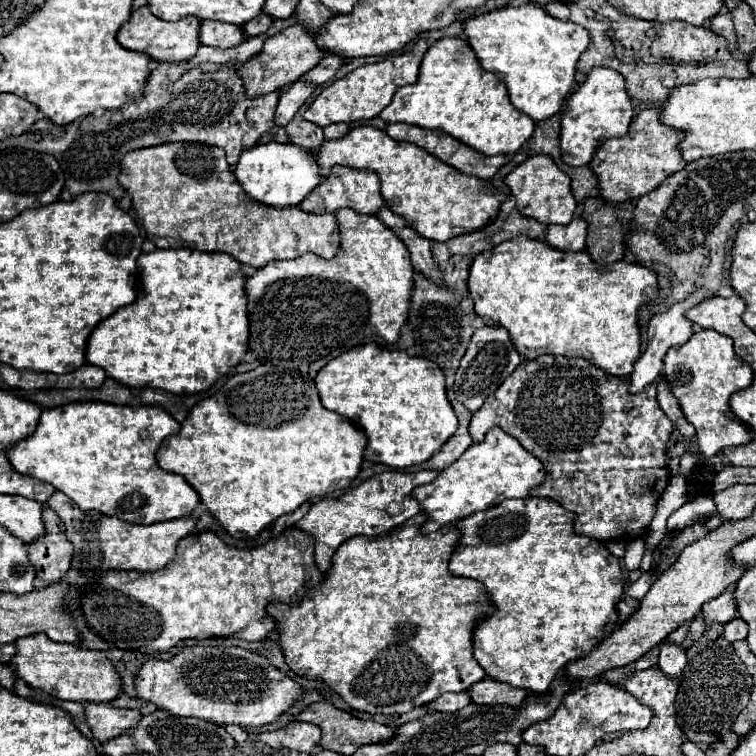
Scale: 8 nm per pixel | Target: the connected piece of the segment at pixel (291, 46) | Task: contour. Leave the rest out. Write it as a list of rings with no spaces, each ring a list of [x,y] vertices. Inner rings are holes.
[[[296,22],[294,26],[278,32],[276,36],[270,36],[264,42],[264,48],[258,56],[254,56],[248,64],[238,68],[240,78],[244,80],[246,94],[248,96],[260,96],[274,90],[280,90],[296,80],[300,80],[308,70],[312,70],[322,58],[326,56],[326,50],[316,44],[316,36],[310,34],[304,24]]]

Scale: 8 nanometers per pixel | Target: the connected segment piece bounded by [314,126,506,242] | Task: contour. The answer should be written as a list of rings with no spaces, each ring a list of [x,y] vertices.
[[[372,126],[352,128],[338,140],[326,140],[314,154],[320,176],[326,176],[332,166],[350,166],[358,170],[374,170],[380,178],[380,192],[386,204],[410,224],[420,236],[436,242],[446,242],[454,236],[480,230],[496,220],[506,196],[498,192],[490,180],[468,176],[450,168],[424,148],[410,142],[392,140],[384,130]]]

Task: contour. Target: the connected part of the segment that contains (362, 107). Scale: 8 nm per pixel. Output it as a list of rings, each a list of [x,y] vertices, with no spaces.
[[[420,38],[414,48],[406,54],[398,54],[392,58],[386,58],[382,62],[374,62],[374,64],[366,64],[356,68],[354,72],[350,72],[348,76],[332,82],[330,86],[326,86],[316,98],[314,102],[308,106],[308,110],[304,112],[304,118],[308,122],[314,122],[318,126],[328,126],[328,124],[338,124],[338,122],[356,122],[356,120],[370,120],[374,116],[378,116],[382,112],[382,108],[386,108],[394,96],[394,92],[406,84],[414,84],[418,78],[418,68],[422,62],[422,56],[428,50],[428,42],[424,38]]]

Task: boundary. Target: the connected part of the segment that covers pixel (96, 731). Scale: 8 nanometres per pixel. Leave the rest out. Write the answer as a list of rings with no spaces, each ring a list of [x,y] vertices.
[[[90,702],[86,706],[86,718],[94,738],[100,744],[106,744],[106,740],[112,740],[112,736],[122,736],[128,730],[134,730],[138,720],[142,720],[142,712]]]

